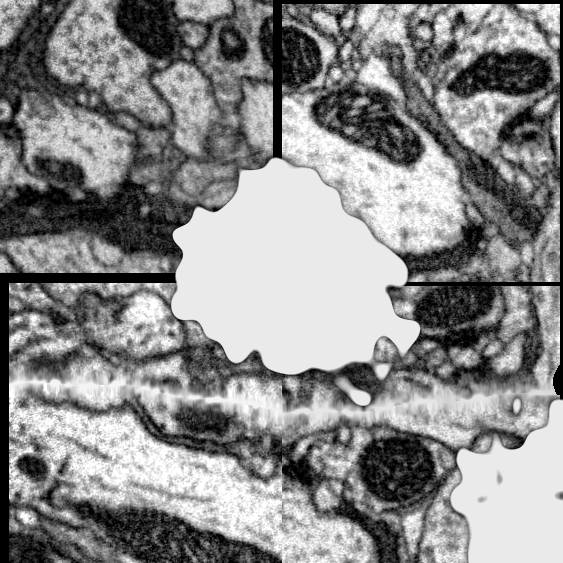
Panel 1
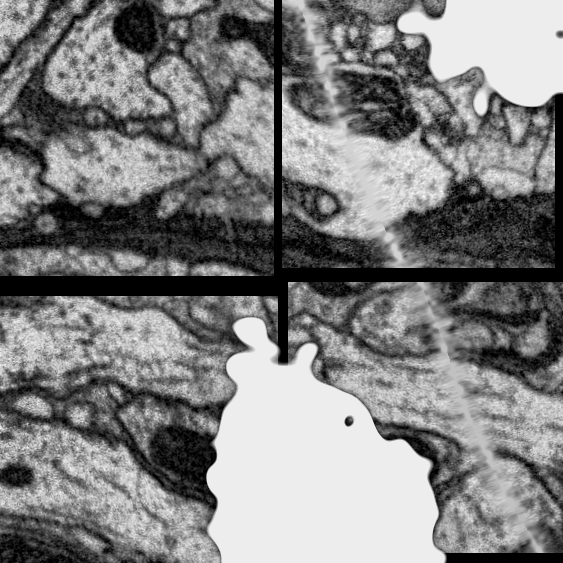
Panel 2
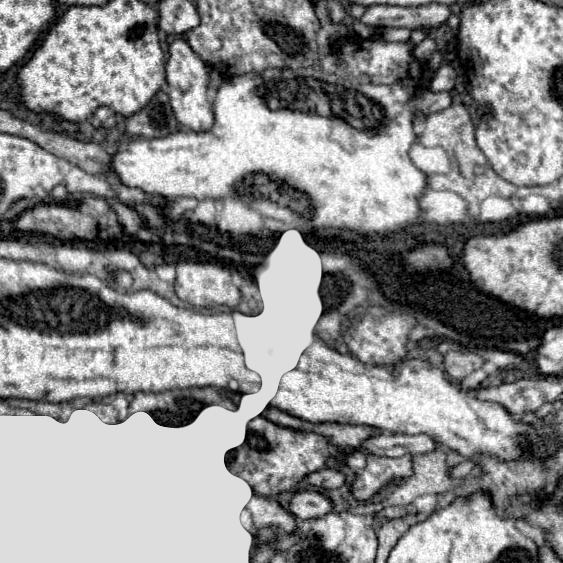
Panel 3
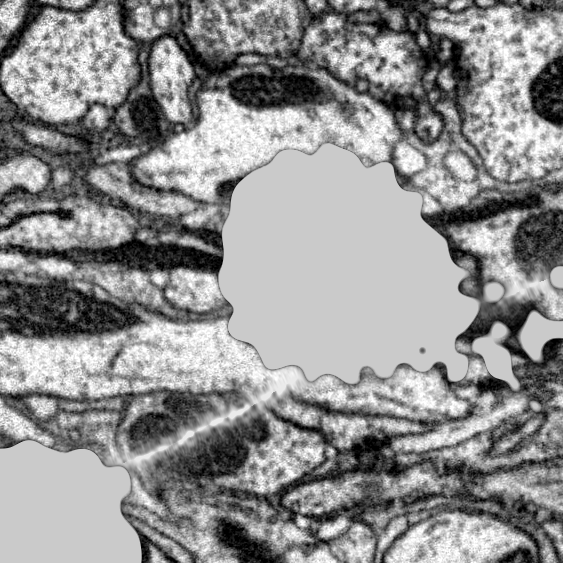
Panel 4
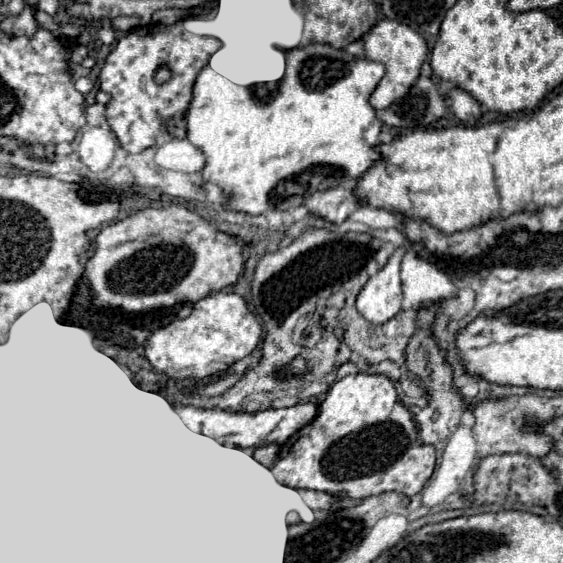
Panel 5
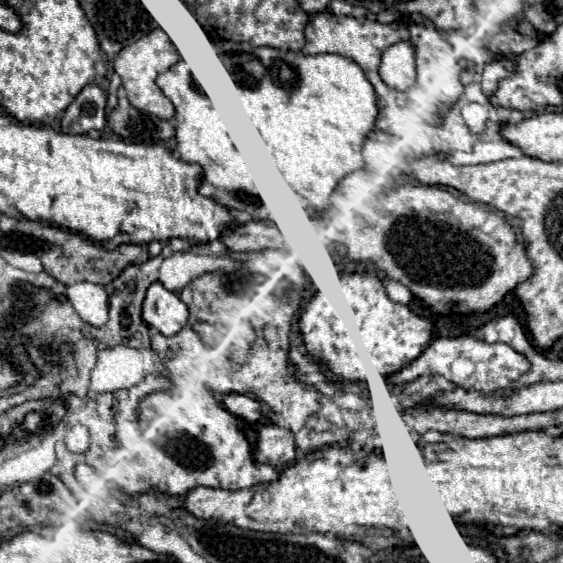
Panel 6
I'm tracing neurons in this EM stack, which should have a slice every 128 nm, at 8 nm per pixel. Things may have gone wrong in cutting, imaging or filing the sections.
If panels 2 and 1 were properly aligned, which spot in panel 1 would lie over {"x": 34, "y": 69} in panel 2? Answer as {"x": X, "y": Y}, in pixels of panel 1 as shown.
{"x": 27, "y": 50}

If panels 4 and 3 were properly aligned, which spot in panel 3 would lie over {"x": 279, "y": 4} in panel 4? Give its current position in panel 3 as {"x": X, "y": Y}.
{"x": 291, "y": 6}

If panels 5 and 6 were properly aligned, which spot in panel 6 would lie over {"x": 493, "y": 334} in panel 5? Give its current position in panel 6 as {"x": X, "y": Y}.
{"x": 52, "y": 335}

